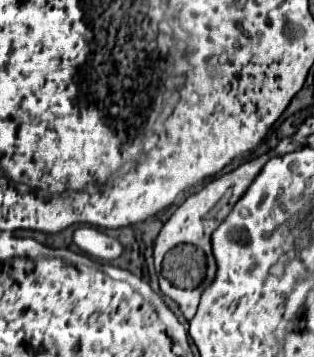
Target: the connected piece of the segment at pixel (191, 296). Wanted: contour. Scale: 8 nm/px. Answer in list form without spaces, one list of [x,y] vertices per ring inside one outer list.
[[[159,274],[159,286],[161,286],[161,292],[165,296],[173,298],[179,304],[185,320],[191,320],[195,316],[195,310],[197,310],[200,302],[201,287],[195,289],[183,288],[181,290],[181,288],[175,288],[173,284],[169,284],[161,274]]]

